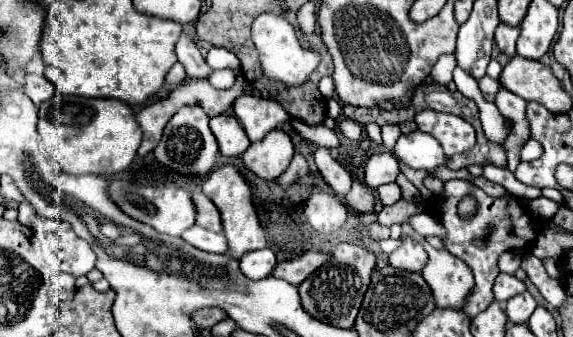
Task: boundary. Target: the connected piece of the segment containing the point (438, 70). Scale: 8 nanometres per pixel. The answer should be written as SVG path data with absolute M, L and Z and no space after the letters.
M455 54L441 56L433 66L430 76L439 84L446 85L452 81L453 70L456 67Z

